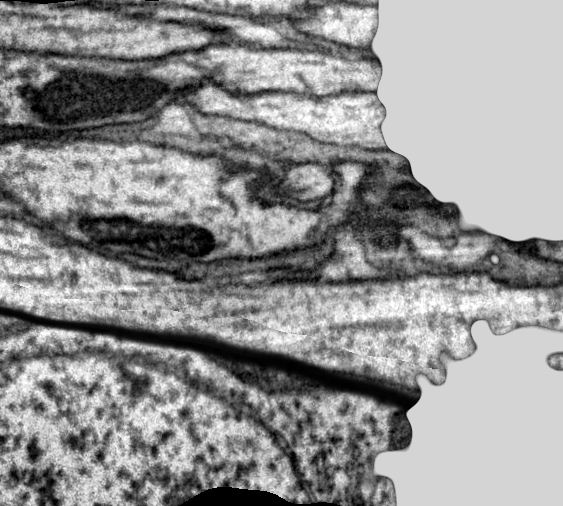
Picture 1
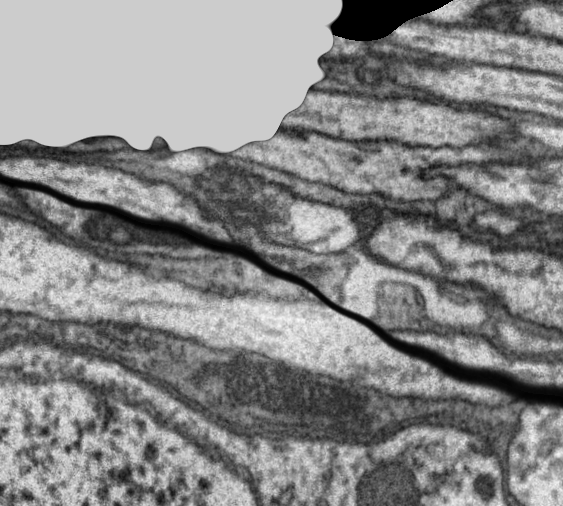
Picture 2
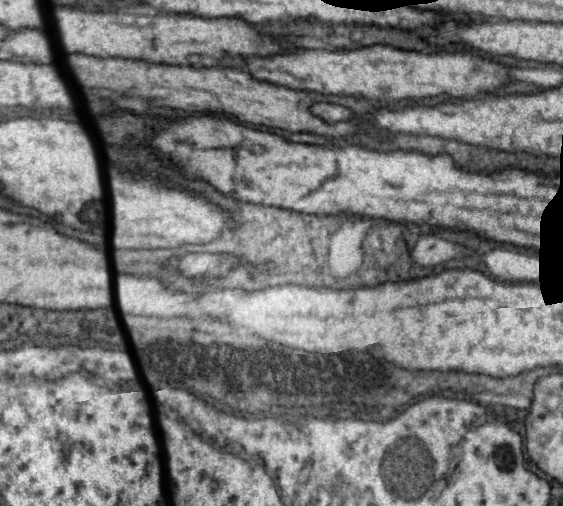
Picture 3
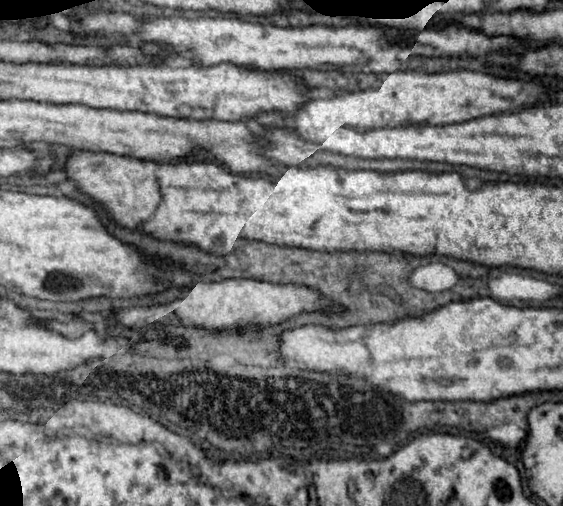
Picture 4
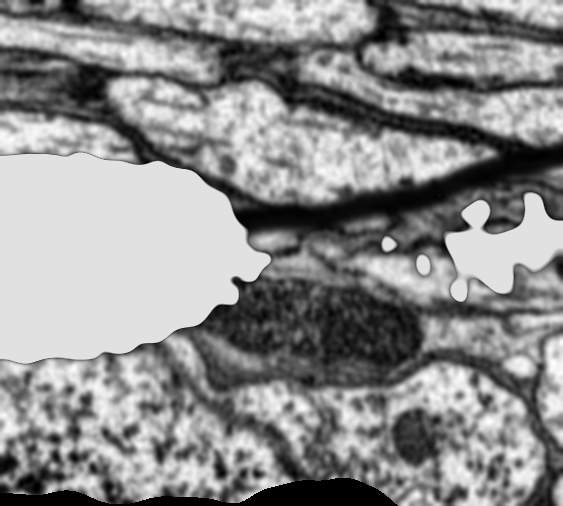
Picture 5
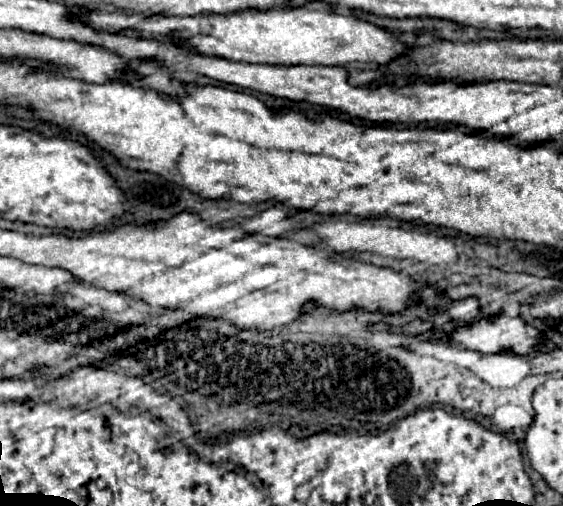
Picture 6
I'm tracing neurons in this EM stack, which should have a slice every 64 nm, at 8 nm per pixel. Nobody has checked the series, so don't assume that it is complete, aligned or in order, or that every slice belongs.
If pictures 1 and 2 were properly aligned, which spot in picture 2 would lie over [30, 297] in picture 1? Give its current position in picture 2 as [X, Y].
[16, 289]

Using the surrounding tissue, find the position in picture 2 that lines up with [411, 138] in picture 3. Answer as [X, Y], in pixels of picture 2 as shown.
[428, 191]

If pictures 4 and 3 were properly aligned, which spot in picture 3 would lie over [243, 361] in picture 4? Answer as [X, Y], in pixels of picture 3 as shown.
[223, 329]

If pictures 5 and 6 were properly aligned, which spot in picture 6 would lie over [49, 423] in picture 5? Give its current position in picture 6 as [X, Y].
[39, 470]

